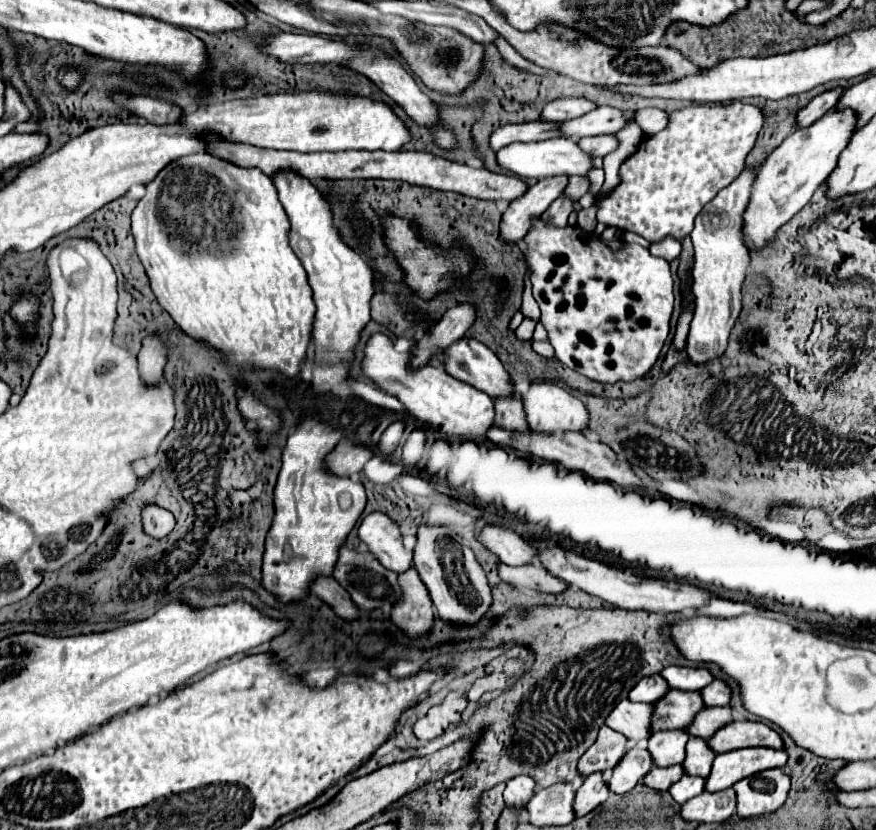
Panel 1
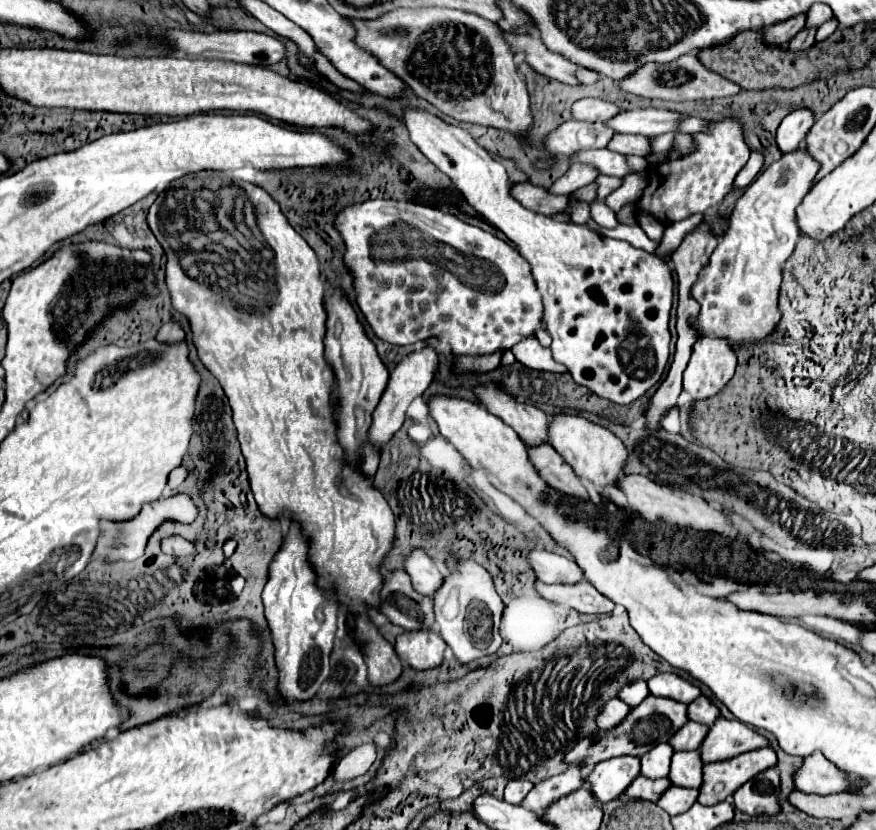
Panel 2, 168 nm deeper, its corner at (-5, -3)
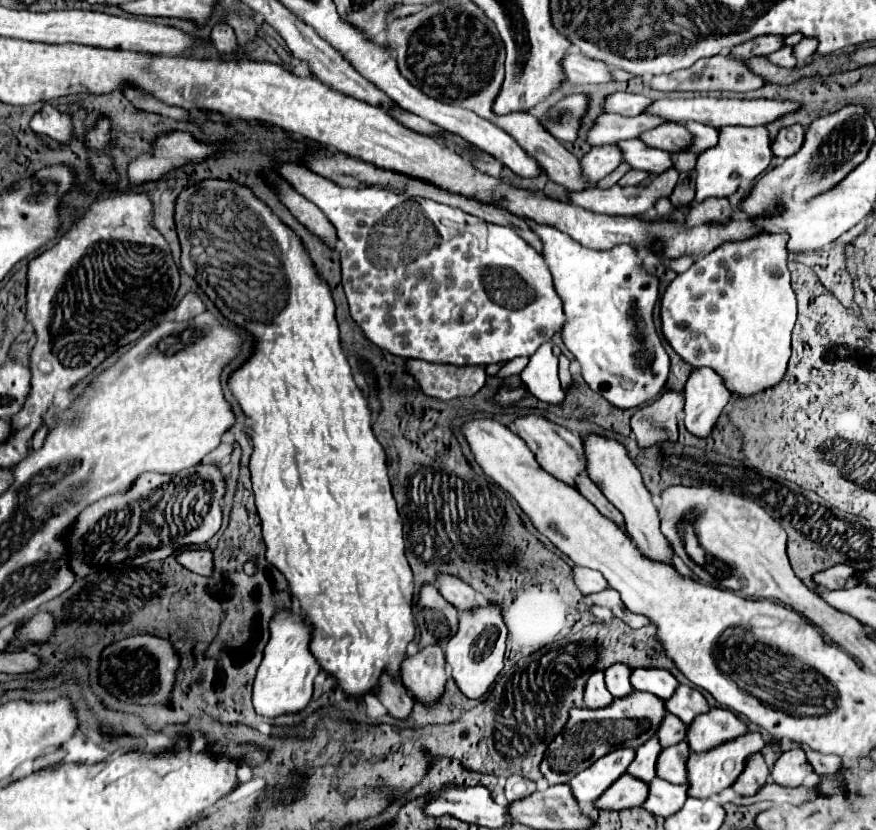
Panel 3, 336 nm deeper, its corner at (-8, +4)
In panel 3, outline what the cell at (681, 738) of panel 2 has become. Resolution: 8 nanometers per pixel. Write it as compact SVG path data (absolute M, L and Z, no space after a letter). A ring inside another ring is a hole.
M667 713L657 731L657 739L659 739L661 747L671 747L671 745L683 741L685 735L687 735L687 725L679 723L679 719L675 719L675 715Z

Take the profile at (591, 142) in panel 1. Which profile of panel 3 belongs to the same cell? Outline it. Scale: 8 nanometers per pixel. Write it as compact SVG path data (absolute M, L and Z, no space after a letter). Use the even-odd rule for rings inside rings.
M665 123L665 125L659 125L651 131L645 131L641 135L641 141L645 141L647 145L651 145L655 149L679 153L691 145L693 135L679 123Z

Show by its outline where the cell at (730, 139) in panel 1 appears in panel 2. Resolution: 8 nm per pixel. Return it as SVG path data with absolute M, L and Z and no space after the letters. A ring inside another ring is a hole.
M736 116L708 120L708 128L704 132L692 134L692 140L694 140L692 152L650 166L646 170L648 186L644 188L642 196L632 204L622 206L620 212L616 212L616 220L620 224L638 226L640 224L638 216L650 214L660 224L668 226L692 214L704 212L710 206L718 206L724 200L724 196L734 188L734 178L744 168L750 156L750 148L744 142L744 124Z

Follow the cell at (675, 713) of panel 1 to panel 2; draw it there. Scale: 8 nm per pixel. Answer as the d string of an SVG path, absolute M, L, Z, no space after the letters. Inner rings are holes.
M650 696L648 700L644 700L640 706L632 708L632 714L628 714L628 718L616 726L616 730L608 730L608 732L600 732L596 734L596 738L584 738L576 744L574 750L568 752L568 762L570 764L582 764L586 768L592 768L594 764L614 758L614 756L622 756L622 754L630 754L630 756L644 756L648 750L652 750L656 744L668 742L672 738L672 734L676 734L680 730L680 726L684 726L688 722L688 706L682 702L676 702L672 698L660 698L660 696Z

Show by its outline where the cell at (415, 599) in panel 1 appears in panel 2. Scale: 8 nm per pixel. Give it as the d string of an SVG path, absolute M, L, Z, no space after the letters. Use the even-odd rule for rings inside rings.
M432 630L404 632L396 638L396 644L394 644L394 650L400 656L400 660L416 670L440 666L444 648L446 648L446 642L440 638L440 634Z

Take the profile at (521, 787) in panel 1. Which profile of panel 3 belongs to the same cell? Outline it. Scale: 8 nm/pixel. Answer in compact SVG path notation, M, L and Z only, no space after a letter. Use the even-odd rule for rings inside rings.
M519 775L507 777L507 783L505 783L505 797L507 797L507 801L523 799L523 797L531 795L533 791L535 791L535 783L533 783L533 781L523 779L523 777L519 777Z

